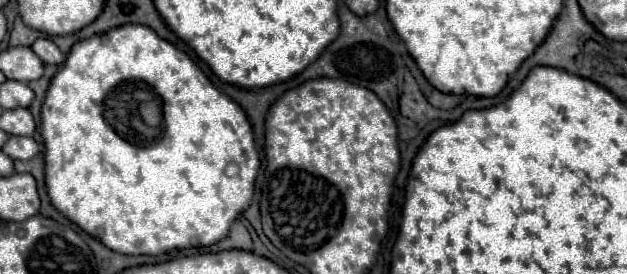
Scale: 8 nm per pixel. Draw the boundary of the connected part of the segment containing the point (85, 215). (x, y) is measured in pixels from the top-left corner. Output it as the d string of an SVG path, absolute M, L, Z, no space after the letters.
M126 24L124 28L112 28L106 34L98 34L86 40L80 40L68 52L64 66L52 78L50 88L46 92L46 100L41 109L41 132L46 146L44 156L44 172L46 172L46 188L50 202L60 214L64 214L70 222L78 224L84 232L100 240L106 248L128 254L128 256L158 256L182 248L200 248L212 246L228 236L232 222L250 206L254 194L254 178L260 168L258 152L254 146L252 126L242 112L242 108L226 98L208 78L206 74L176 46L156 36L156 32L148 26Z

